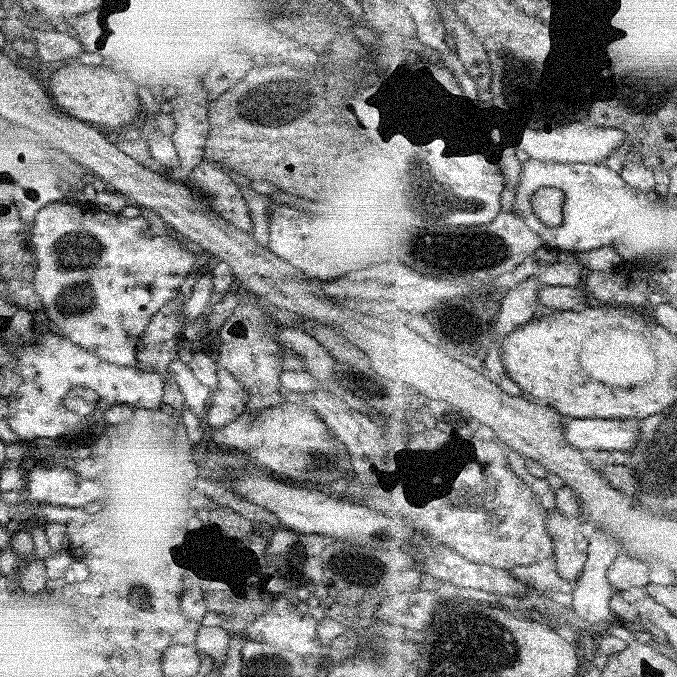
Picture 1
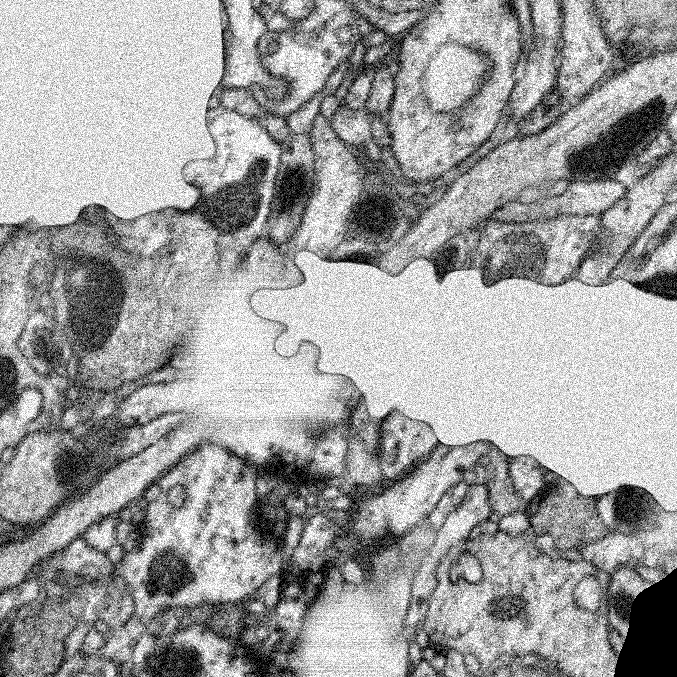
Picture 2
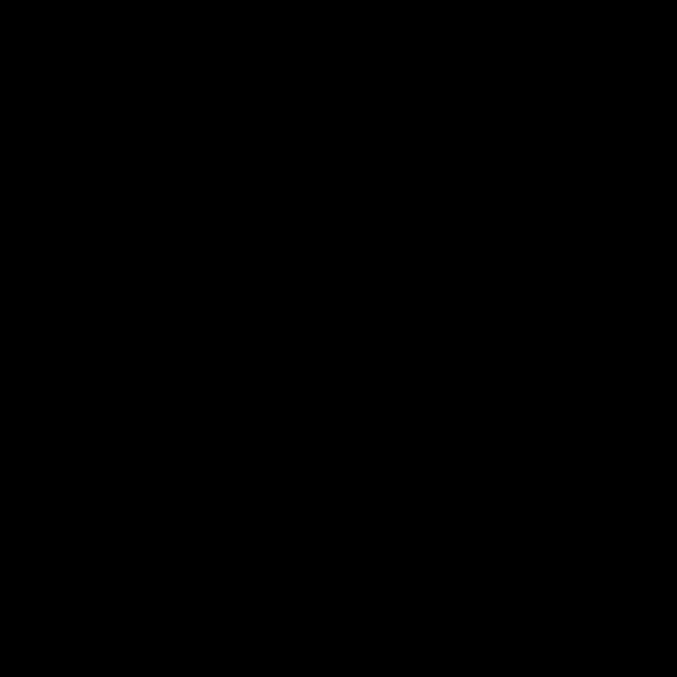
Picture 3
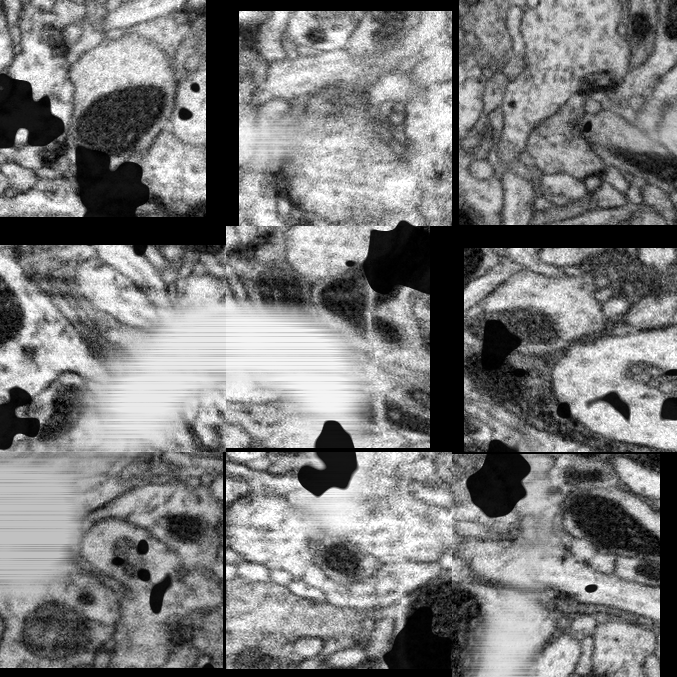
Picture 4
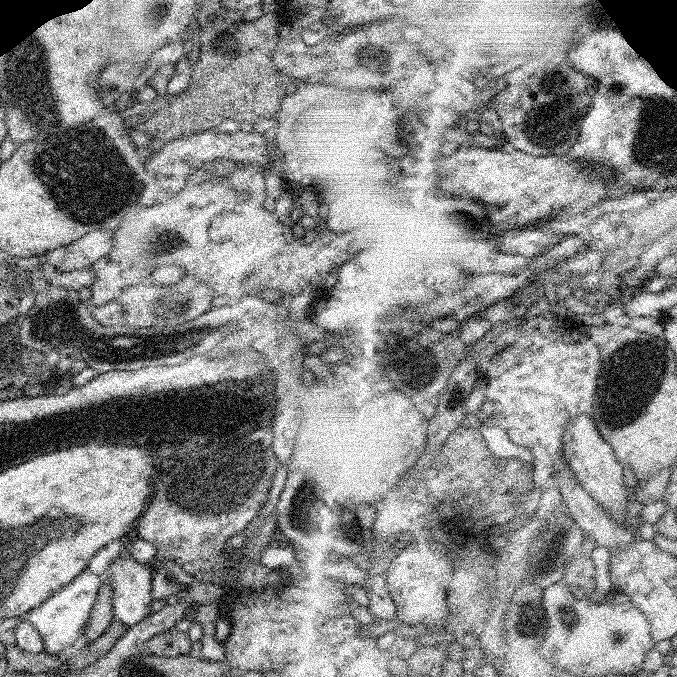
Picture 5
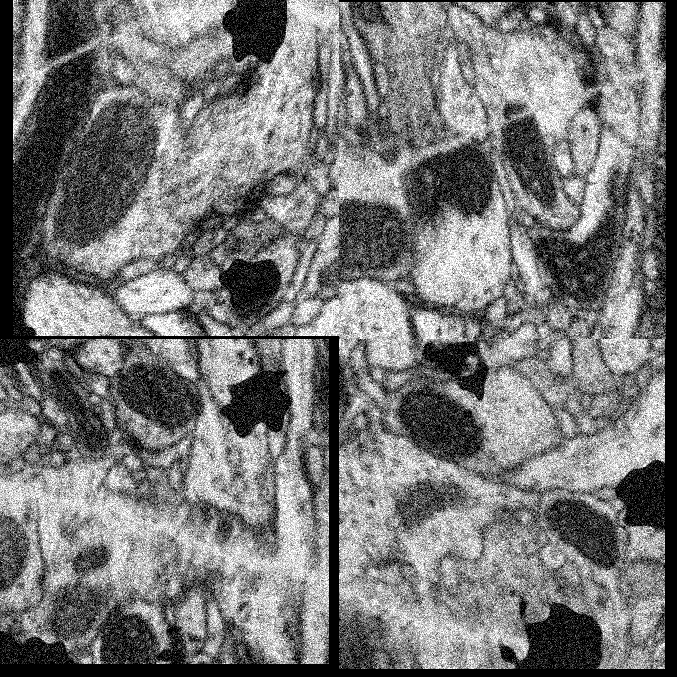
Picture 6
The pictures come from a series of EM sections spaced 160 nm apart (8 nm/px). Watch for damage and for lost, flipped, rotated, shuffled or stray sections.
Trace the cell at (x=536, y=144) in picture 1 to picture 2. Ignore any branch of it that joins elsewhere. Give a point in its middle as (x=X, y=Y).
(x=243, y=67)

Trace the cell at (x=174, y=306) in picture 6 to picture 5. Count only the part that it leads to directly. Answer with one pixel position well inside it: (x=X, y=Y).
(x=129, y=582)

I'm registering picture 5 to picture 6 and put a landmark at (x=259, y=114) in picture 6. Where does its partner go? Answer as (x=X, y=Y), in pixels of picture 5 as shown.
(x=277, y=598)

